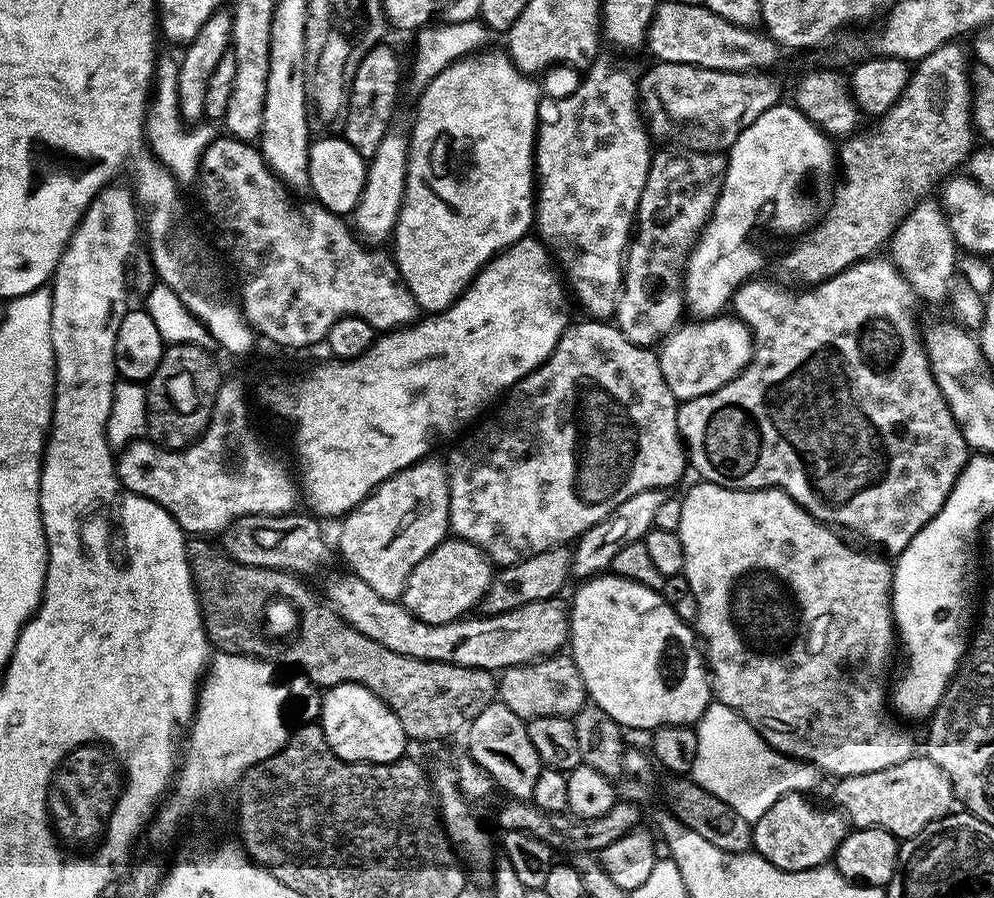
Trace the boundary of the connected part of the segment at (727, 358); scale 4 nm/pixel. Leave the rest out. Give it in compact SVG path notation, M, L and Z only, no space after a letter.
M721 314L710 320L683 323L659 345L662 378L666 380L666 386L676 395L677 401L683 402L705 396L730 382L752 361L753 347L751 330L735 315Z

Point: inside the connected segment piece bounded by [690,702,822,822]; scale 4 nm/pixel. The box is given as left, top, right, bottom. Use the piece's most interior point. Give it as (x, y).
(734, 763)

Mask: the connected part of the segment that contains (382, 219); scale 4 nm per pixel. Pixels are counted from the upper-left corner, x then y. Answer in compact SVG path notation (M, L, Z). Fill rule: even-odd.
M389 130L382 142L378 142L378 150L374 150L367 161L368 173L360 191L358 206L350 214L350 224L369 245L383 245L383 240L395 233L396 219L400 216L400 207L404 201L409 143L409 137L405 133L403 136L396 130Z

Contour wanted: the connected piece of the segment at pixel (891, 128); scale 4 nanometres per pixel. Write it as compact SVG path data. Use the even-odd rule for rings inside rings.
M949 42L947 44L943 44L942 46L938 46L938 50L934 50L930 54L926 54L922 59L920 59L920 61L915 65L915 68L911 71L911 74L909 75L909 78L908 78L908 85L905 86L903 94L900 95L900 97L898 98L898 102L894 102L894 106L890 106L890 110L888 112L885 112L883 116L879 117L877 124L880 124L880 125L878 125L877 128L874 129L873 132L869 134L869 136L860 136L861 134L853 134L853 135L847 137L847 139L845 139L843 141L843 143L841 143L841 144L844 144L841 146L841 148L839 145L839 148L838 148L838 183L835 185L835 188L834 188L834 191L832 194L832 203L829 204L828 211L825 212L824 217L820 219L820 223L812 225L812 227L809 228L807 232L803 233L803 236L799 239L801 241L783 258L783 260L780 264L780 270L782 273L786 274L788 277L790 277L794 280L801 279L802 281L804 281L802 283L804 283L805 285L811 286L814 284L820 284L821 281L823 281L823 280L829 280L830 277L836 276L838 273L840 273L842 270L844 270L846 268L851 268L853 266L853 264L855 264L856 262L858 262L860 260L865 260L865 259L869 259L870 257L873 257L877 253L875 251L879 248L880 245L882 245L882 244L887 245L889 243L889 241L891 241L892 236L896 232L897 226L900 225L900 222L902 219L902 211L900 212L900 207L903 206L904 199L906 199L907 196L910 195L911 192L915 190L916 180L936 180L936 179L938 179L937 181L939 181L941 178L947 177L949 174L955 173L957 171L957 169L959 169L956 167L958 167L959 164L961 167L961 165L963 165L965 163L965 161L967 161L968 157L974 151L974 144L972 144L972 136L974 137L974 125L972 123L972 89L974 87L974 80L973 80L973 77L970 75L970 68L969 68L969 72L968 72L969 53L966 51L966 48L965 48L965 52L966 53L964 53L964 48L962 45L960 45L960 42Z

